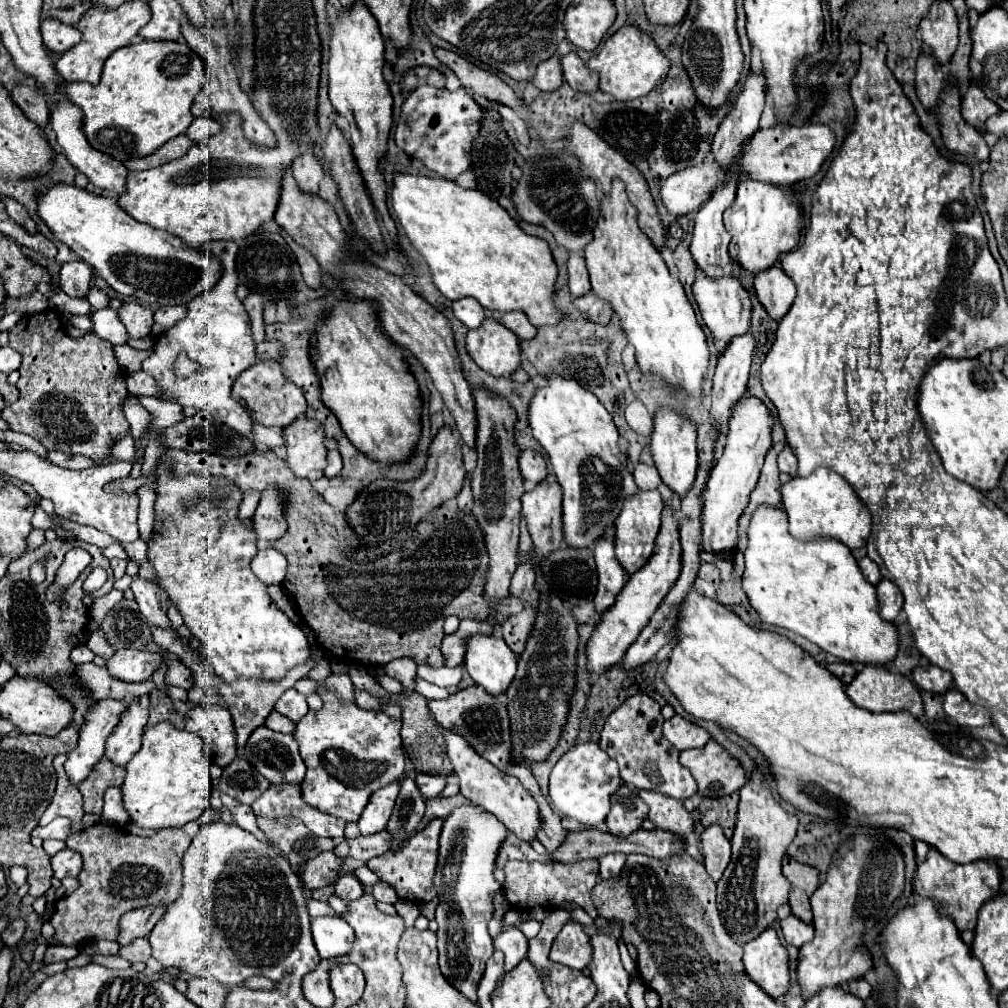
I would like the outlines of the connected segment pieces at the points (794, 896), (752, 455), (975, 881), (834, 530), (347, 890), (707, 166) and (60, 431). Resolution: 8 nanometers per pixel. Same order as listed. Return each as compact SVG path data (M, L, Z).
M784 857L782 873L790 881L790 907L792 907L792 913L802 921L812 923L812 911L810 911L808 899L820 885L818 869L814 869L810 865L796 863L796 861Z
M742 395L732 407L732 415L728 421L726 447L722 451L722 457L712 467L710 479L702 493L702 519L700 519L702 551L710 553L714 561L726 559L736 543L738 517L748 505L748 499L752 489L756 487L764 457L768 449L772 447L772 425L774 421L768 407L752 395Z
M934 849L928 851L926 861L916 869L916 881L914 881L916 893L922 897L934 897L940 903L946 905L946 913L954 919L958 931L974 931L976 927L976 917L980 907L988 901L994 899L1000 893L1000 871L996 863L988 861L974 861L970 865L956 865L938 855Z
M820 467L808 477L792 477L786 485L782 485L782 507L788 513L788 529L796 539L812 539L812 535L830 535L842 541L850 549L858 549L866 545L870 537L870 513L858 499L846 481L834 471Z
M342 871L334 883L334 891L340 899L344 901L354 901L358 897L362 897L364 893L364 885L360 883L360 879L354 875L354 873L348 873L348 871Z
M706 161L698 167L690 167L686 171L678 171L670 175L660 189L660 197L664 207L672 217L682 217L696 211L710 195L710 191L722 183L724 175L714 167L714 161Z
M44 309L40 313L26 313L18 319L18 323L8 331L10 333L10 347L22 355L22 365L20 365L20 381L16 387L20 389L20 399L6 407L2 411L2 419L8 423L12 431L30 431L28 425L18 423L20 417L30 417L34 419L34 429L32 435L50 451L64 451L64 453L74 453L74 455L84 455L94 461L100 461L108 455L110 447L126 435L130 429L124 415L122 415L122 403L128 397L126 389L126 373L120 369L114 347L92 335L84 335L80 339L74 339L66 333L62 315L52 309Z

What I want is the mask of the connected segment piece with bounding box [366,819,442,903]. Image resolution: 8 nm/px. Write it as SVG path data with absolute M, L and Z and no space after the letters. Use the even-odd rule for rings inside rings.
M434 819L430 821L422 831L418 831L416 835L412 835L406 845L392 853L384 853L380 857L370 859L366 865L378 875L382 877L386 883L390 883L398 897L404 901L432 901L436 897L436 889L434 889L434 873L436 873L436 863L438 863L438 841L440 841L440 831L442 831L442 819Z

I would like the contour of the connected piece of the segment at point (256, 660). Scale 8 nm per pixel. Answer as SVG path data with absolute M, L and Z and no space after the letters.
M168 469L158 471L156 485L156 523L154 537L148 543L148 559L158 573L158 585L168 593L168 599L178 605L178 611L201 643L200 651L226 683L238 677L256 677L262 681L280 681L294 665L304 665L310 659L310 645L306 635L294 625L266 593L266 585L260 583L250 571L250 561L256 555L254 533L250 531L250 519L240 521L236 517L242 493L226 479L188 477L174 479Z

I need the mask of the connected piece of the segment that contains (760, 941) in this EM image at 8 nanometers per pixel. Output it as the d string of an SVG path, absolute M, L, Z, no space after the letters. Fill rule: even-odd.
M770 927L744 945L744 971L774 999L788 991L788 951Z

